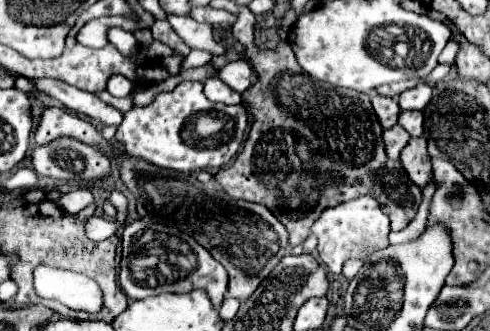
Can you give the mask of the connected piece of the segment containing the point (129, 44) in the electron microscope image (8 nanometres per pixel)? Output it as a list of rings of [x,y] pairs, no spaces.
[[[111,27],[109,31],[107,31],[107,35],[109,35],[109,41],[113,43],[113,45],[117,45],[117,49],[121,49],[121,53],[125,53],[125,55],[131,55],[131,53],[135,53],[137,51],[137,39],[133,37],[133,33],[129,33],[129,31],[125,31],[125,29],[121,29],[121,27]]]

